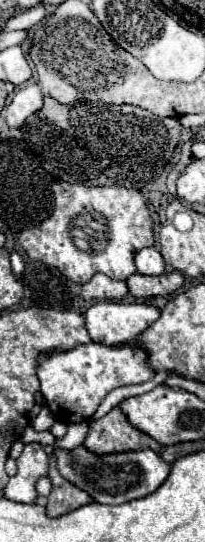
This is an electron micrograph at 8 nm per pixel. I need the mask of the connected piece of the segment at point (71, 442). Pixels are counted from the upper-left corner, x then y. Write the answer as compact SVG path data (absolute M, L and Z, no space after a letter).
M78 422L78 424L70 424L68 426L68 432L64 438L56 440L54 446L48 446L48 450L56 450L56 448L62 448L62 450L72 450L72 448L78 448L84 444L84 438L88 434L88 424L86 422Z

